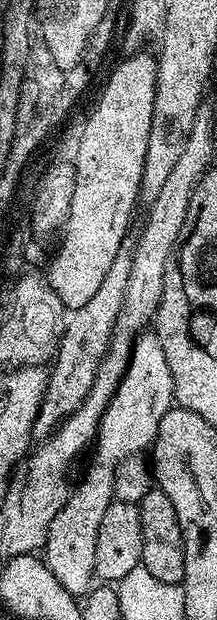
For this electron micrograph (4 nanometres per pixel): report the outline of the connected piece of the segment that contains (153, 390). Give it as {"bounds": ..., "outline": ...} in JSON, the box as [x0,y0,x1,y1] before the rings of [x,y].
{"bounds":[42,333,176,596],"outline":[[[141,333],[133,341],[132,359],[128,361],[126,372],[102,416],[100,429],[96,431],[94,451],[96,462],[100,465],[96,470],[96,478],[75,483],[72,495],[66,500],[62,512],[58,512],[52,521],[48,538],[44,542],[42,557],[50,572],[58,576],[66,592],[77,596],[87,595],[94,586],[98,532],[102,528],[106,510],[114,501],[114,478],[110,471],[119,467],[127,458],[143,455],[151,447],[158,438],[162,418],[174,406],[176,377],[166,358],[161,335],[148,333]]]}

